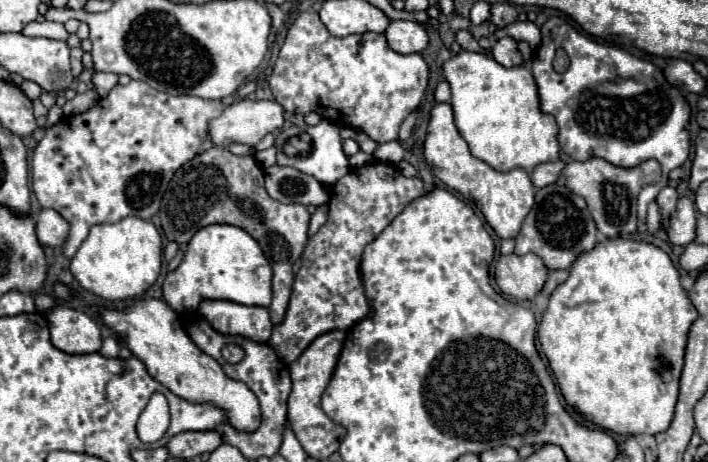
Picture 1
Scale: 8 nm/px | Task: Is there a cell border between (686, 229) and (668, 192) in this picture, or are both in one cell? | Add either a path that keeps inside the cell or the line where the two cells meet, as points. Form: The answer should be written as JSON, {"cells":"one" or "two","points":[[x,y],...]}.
{"cells":"two","points":[[665,229],[669,224],[670,214],[676,209],[679,198]]}

